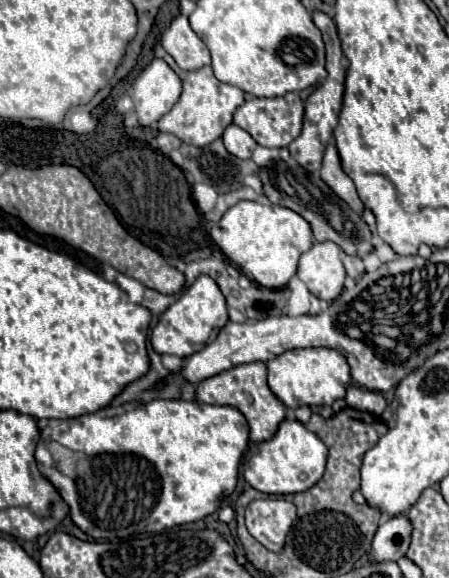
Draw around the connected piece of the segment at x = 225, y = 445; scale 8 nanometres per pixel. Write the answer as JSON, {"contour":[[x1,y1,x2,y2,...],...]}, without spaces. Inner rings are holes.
{"contour":[[151,400,151,402,127,402,127,404,121,404,121,406,107,406,107,408,101,408,93,414,83,414,83,416,77,416,77,418,65,418,65,420,49,420,49,426,41,432,41,440,37,444,37,450,35,450,35,460,37,460,37,466,39,466,39,472,49,480,53,482,53,486,61,492,61,496,65,498,65,502,69,504,71,508,71,518,73,522,89,536,93,536,95,540,115,540,115,538,127,538,131,534,141,534,141,532,147,532,149,528,155,528,155,530,163,530,163,528,171,528,171,526,179,526,179,524,187,524,187,522,195,522,195,520,201,520,209,514,213,514,217,510,217,500,223,496,223,492,227,490,235,490,237,486,237,476,239,476,239,462,241,462,241,456,245,452,249,444,249,424,245,420,245,416,233,408,233,406,213,406,213,404,201,404,201,402,187,402,187,400],[45,440,57,440,61,442,63,446,71,448,71,450,77,450,77,452,85,452,89,454,89,460,93,462,93,468,95,468,95,484,77,484,73,478,67,478,63,476,55,466,53,466,53,458,49,454,49,450,45,448]]}

